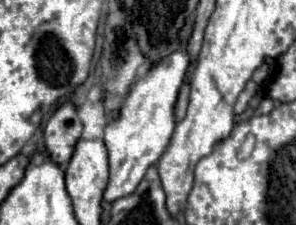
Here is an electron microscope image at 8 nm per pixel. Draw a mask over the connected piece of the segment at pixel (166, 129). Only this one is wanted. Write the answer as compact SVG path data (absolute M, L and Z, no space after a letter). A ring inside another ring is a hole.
M178 49L162 63L150 67L150 71L132 85L126 101L122 103L122 113L118 113L118 117L114 117L114 121L106 125L104 143L110 155L110 179L106 185L106 193L102 195L104 201L114 203L116 199L134 193L148 167L156 163L170 145L170 137L176 127L174 103L188 65L188 53L184 49Z

